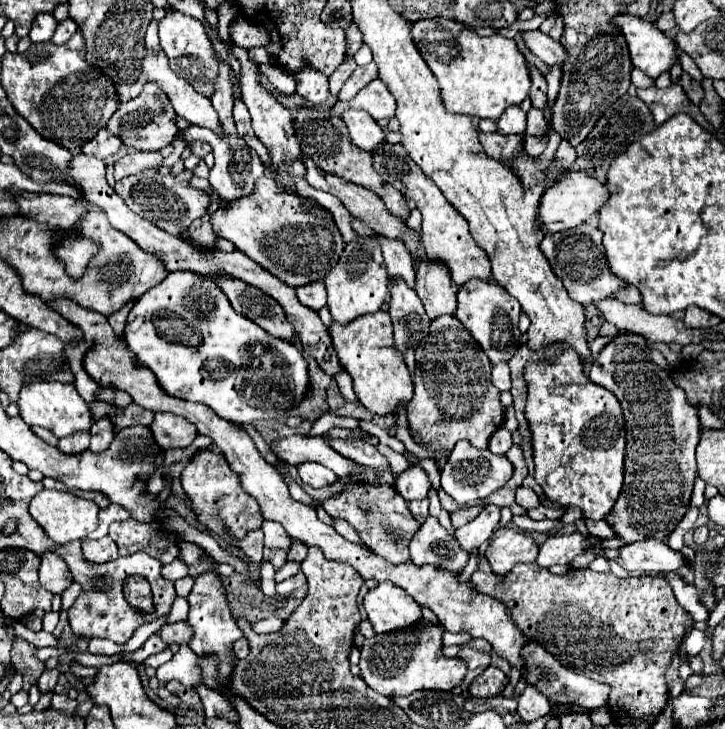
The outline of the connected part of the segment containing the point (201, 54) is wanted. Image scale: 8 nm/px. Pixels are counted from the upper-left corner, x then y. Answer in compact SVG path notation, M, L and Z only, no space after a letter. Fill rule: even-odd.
M173 11L163 17L159 23L159 39L161 39L161 49L169 57L171 69L189 81L201 95L213 97L213 81L217 81L217 59L215 59L215 49L201 25L201 21L183 15L179 11Z

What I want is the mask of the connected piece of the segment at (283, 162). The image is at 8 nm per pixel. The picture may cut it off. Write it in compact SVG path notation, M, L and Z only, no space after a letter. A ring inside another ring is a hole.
M229 39L227 45L229 45L233 57L235 57L235 59L239 61L239 65L241 65L241 97L243 97L243 103L247 105L249 113L251 113L253 131L255 131L255 135L267 145L267 149L269 149L269 153L271 153L271 157L273 157L273 165L283 173L283 177L277 177L277 183L279 183L281 187L285 187L287 191L295 191L293 183L289 181L289 173L293 173L293 175L305 175L305 167L303 167L303 163L299 161L299 151L301 151L301 149L299 149L299 141L297 141L295 131L293 131L293 125L291 125L291 121L293 121L291 111L285 109L285 107L265 89L265 85L263 85L261 79L259 79L259 77L261 77L261 73L259 73L259 67L261 67L261 65L249 57L249 49L235 45L231 39Z

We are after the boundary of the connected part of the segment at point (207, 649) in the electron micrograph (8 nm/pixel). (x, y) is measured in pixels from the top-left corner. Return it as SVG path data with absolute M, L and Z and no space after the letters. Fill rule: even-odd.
M213 571L201 573L187 599L189 599L189 625L195 631L189 647L199 657L217 657L217 663L219 663L217 673L221 673L221 685L227 685L229 683L229 673L233 673L233 661L237 661L235 651L233 651L233 643L239 637L243 637L243 633L237 627L235 619L231 617L221 577Z

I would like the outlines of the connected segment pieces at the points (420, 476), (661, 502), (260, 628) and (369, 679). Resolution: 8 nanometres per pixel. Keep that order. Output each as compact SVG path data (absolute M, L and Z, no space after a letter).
M407 467L403 473L397 475L395 479L395 489L399 495L403 495L407 501L411 499L425 499L431 483L421 467Z
M619 333L613 341L609 341L601 349L601 353L593 359L593 365L589 369L589 379L615 393L615 397L623 407L623 417L627 427L625 483L613 511L605 519L615 529L615 533L627 543L635 543L649 537L657 541L665 541L667 535L681 521L681 517L687 513L693 481L697 477L695 447L699 443L699 429L701 429L697 409L687 401L685 391L671 381L667 371L663 371L657 363L653 363L653 359L649 357L649 343L645 341L645 337L635 333Z
M269 617L269 619L261 619L257 623L253 623L253 629L257 633L273 633L273 631L279 631L283 625L283 619L279 617Z
M423 617L409 629L397 629L393 633L379 633L373 639L365 639L361 651L361 677L365 683L381 695L409 695L417 689L451 691L461 683L467 673L467 663L461 657L443 655L443 631L441 623L431 623Z

